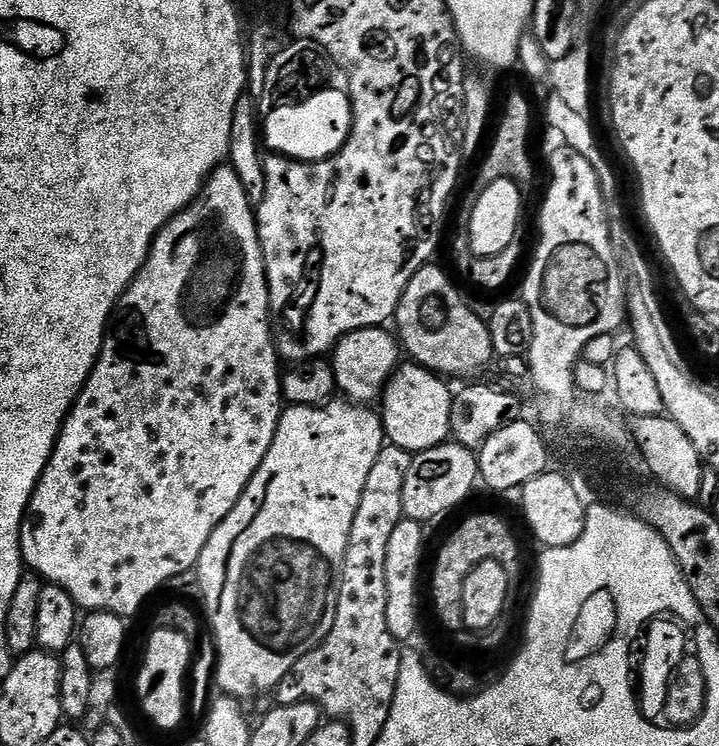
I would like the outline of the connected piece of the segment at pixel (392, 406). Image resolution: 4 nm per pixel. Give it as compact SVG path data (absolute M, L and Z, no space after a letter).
M404 362L397 367L384 386L381 408L378 408L388 444L415 454L445 443L451 437L450 406L454 392L443 382L439 375L415 362Z

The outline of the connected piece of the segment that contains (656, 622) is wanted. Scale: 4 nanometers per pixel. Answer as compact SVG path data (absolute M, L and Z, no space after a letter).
M653 612L636 628L636 633L632 635L628 644L627 665L634 668L630 676L632 688L634 688L632 702L641 721L642 718L650 718L658 714L658 710L662 708L666 690L674 688L680 676L680 668L684 668L686 662L694 662L698 670L702 668L698 650L694 648L694 638L696 636L690 632L690 628L684 626L684 622L672 616L666 616L666 612Z

